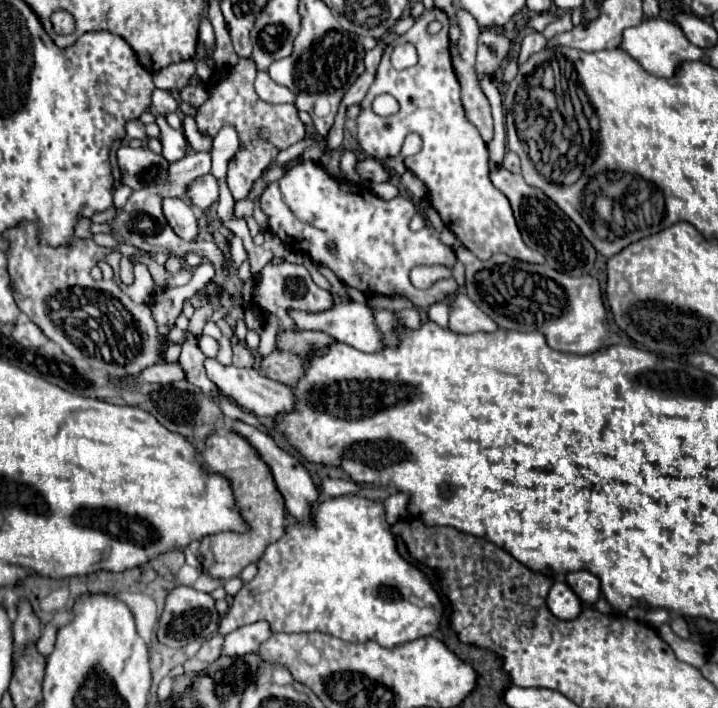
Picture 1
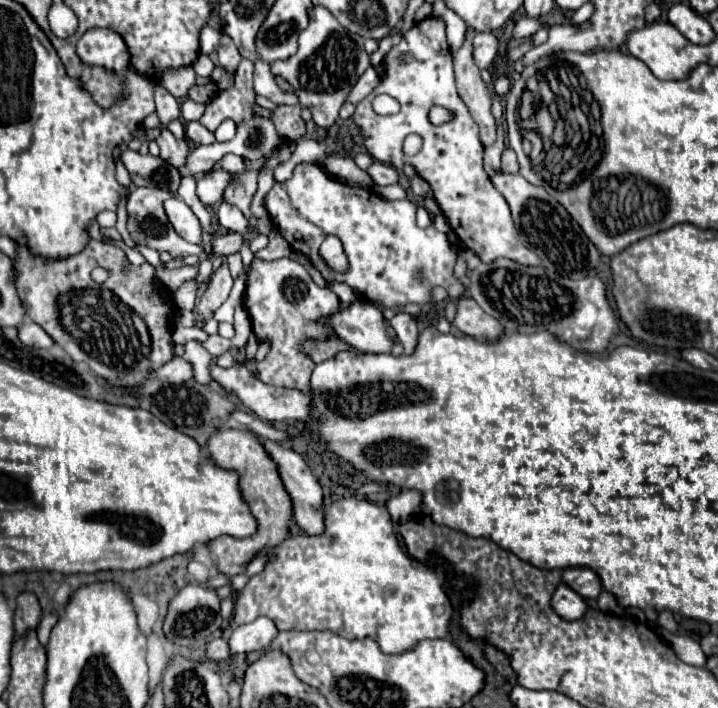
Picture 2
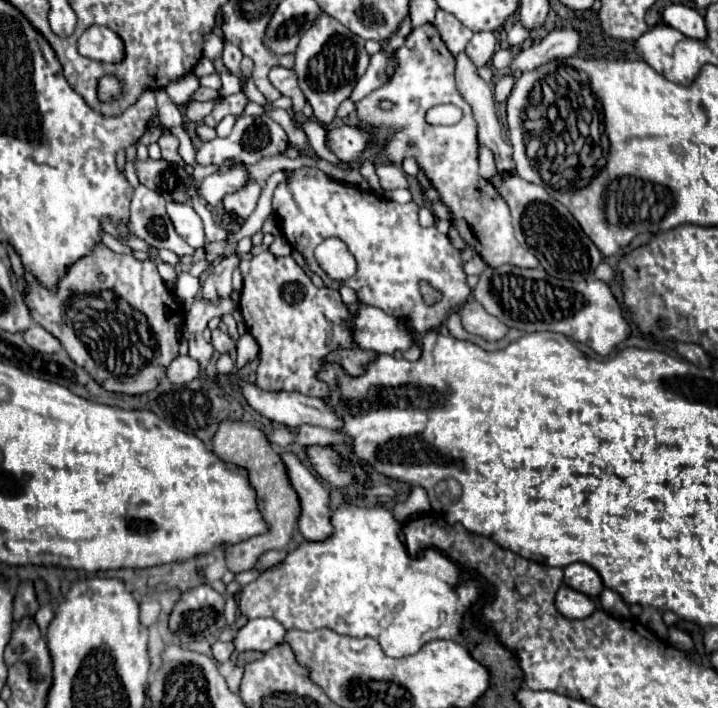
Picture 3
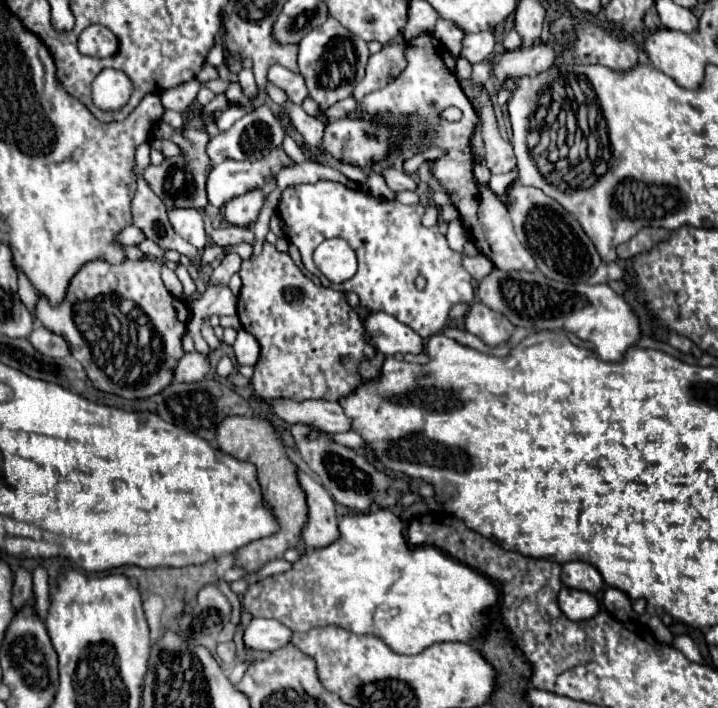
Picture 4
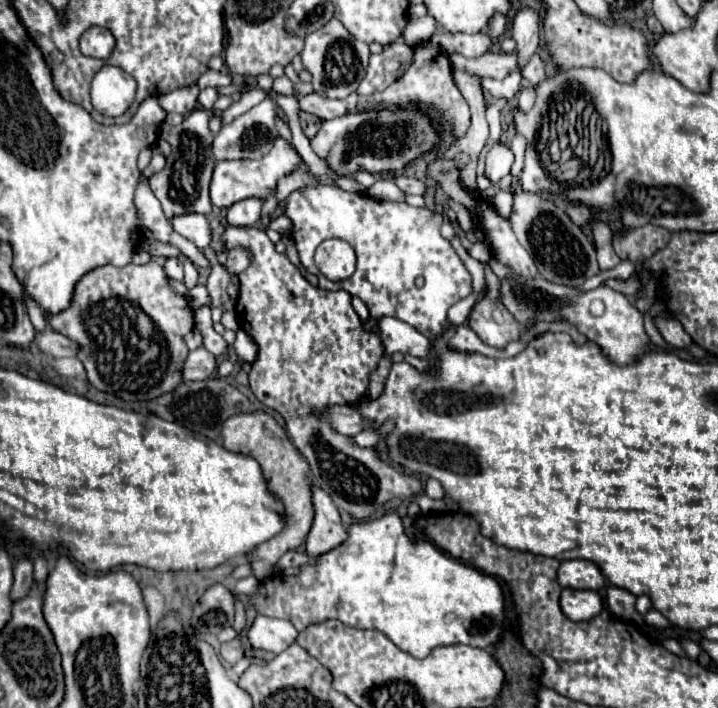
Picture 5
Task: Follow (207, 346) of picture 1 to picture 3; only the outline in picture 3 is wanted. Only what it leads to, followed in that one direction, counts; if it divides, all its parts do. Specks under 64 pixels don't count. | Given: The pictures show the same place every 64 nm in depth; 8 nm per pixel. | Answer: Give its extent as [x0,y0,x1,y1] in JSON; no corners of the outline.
[210,328,236,354]

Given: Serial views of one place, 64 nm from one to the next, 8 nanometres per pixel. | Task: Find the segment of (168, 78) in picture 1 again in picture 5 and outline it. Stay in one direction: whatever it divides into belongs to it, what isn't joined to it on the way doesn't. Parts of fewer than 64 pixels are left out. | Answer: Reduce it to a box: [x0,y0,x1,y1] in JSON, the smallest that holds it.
[158,84,198,116]

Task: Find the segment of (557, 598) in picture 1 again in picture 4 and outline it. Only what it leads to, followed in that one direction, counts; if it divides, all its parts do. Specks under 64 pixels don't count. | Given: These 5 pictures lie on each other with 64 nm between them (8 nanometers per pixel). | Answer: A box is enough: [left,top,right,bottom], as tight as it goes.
[558,586,598,620]

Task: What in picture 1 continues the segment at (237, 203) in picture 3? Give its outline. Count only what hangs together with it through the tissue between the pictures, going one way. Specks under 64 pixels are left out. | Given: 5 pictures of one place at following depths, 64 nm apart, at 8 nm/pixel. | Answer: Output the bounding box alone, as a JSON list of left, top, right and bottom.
[196,58,304,200]

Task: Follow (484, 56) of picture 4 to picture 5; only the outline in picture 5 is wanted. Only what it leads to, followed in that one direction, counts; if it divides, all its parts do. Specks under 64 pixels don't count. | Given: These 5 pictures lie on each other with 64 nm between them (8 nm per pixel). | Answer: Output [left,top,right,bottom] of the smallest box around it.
[430,32,492,56]

